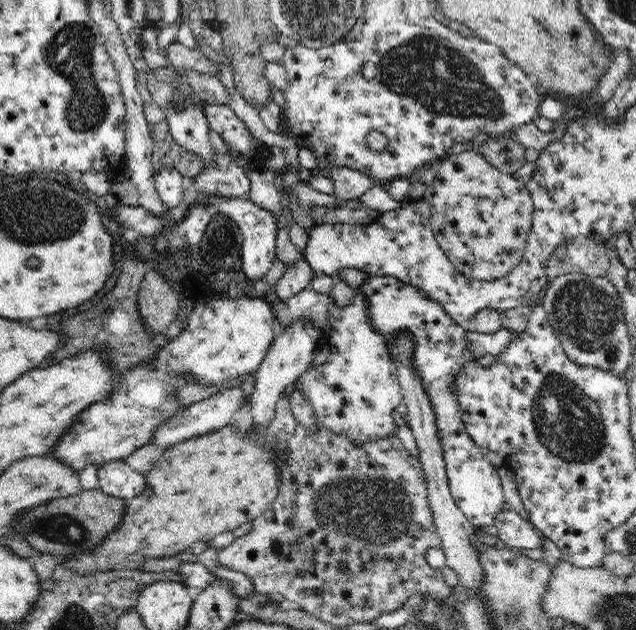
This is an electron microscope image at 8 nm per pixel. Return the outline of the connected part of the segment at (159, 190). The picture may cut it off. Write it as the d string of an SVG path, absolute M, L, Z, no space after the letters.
M162 166L155 173L155 190L160 202L172 208L182 201L187 180L176 168Z

